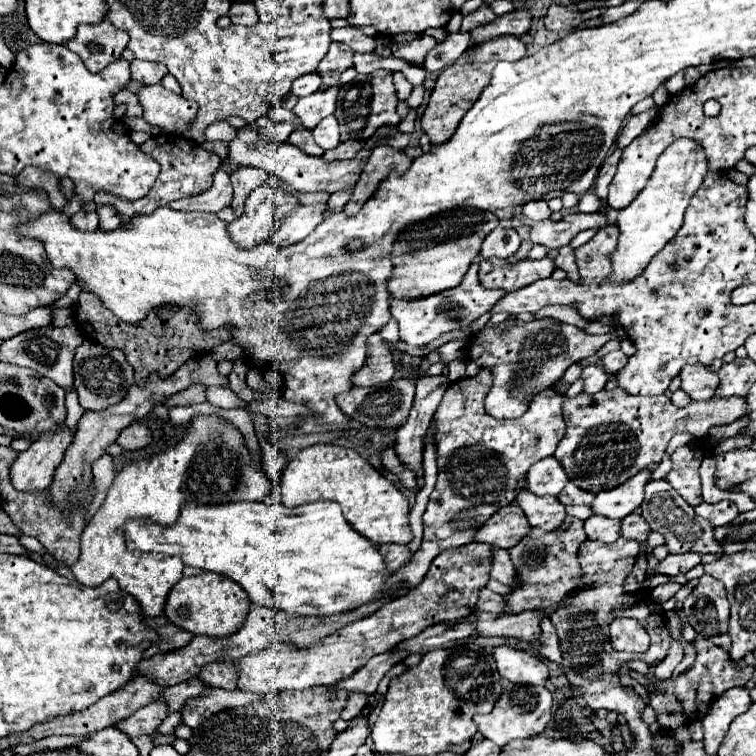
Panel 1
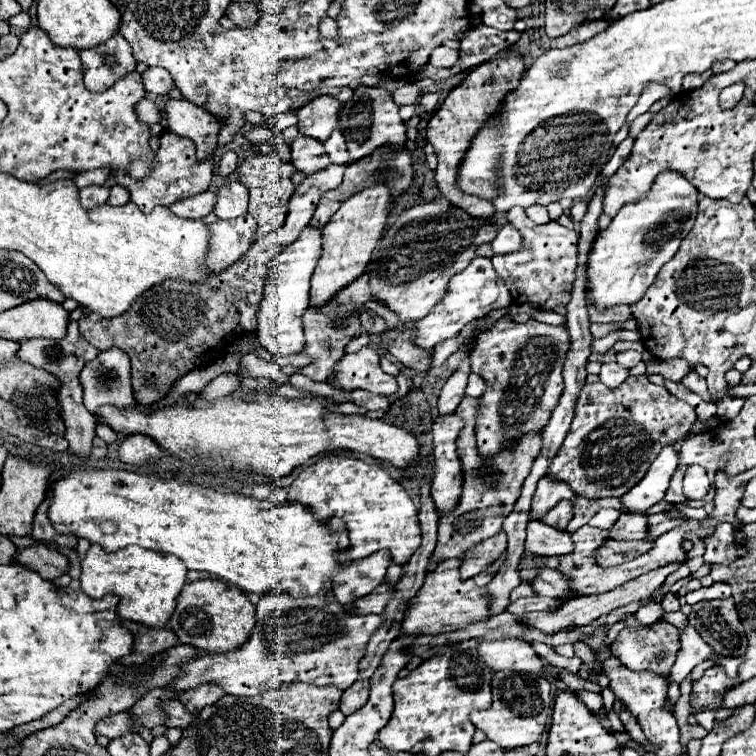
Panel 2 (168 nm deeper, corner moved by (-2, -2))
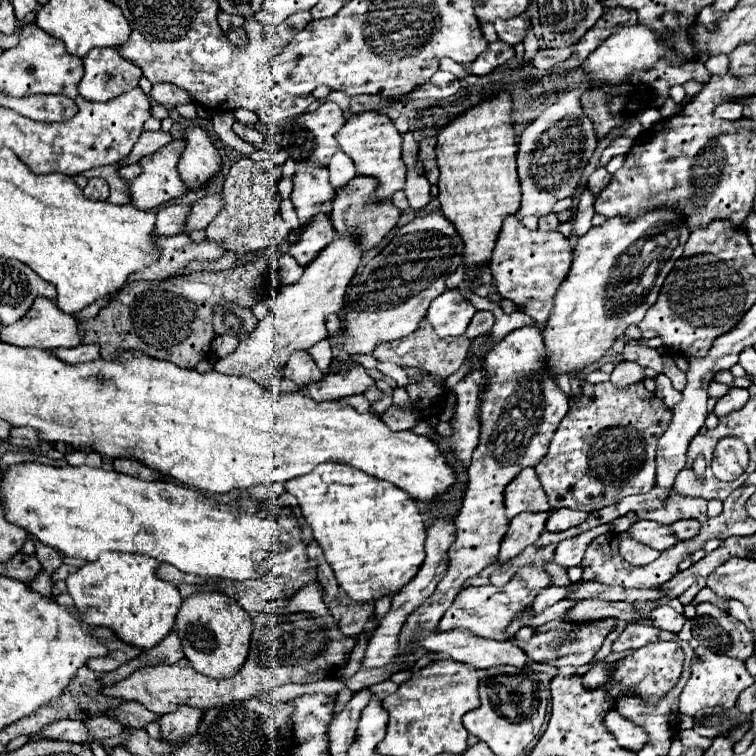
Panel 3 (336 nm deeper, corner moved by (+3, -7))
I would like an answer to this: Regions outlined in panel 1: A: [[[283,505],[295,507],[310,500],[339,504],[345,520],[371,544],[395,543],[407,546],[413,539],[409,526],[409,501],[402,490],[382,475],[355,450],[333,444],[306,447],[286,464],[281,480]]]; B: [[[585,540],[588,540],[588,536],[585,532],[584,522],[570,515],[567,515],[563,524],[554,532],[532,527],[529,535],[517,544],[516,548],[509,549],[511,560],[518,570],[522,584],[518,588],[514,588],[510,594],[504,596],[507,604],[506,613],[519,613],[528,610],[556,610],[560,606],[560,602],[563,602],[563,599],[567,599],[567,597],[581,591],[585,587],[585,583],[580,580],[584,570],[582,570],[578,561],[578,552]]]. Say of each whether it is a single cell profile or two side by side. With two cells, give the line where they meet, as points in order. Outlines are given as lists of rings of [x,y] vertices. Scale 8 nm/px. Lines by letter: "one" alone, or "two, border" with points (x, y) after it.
A: one
B: one

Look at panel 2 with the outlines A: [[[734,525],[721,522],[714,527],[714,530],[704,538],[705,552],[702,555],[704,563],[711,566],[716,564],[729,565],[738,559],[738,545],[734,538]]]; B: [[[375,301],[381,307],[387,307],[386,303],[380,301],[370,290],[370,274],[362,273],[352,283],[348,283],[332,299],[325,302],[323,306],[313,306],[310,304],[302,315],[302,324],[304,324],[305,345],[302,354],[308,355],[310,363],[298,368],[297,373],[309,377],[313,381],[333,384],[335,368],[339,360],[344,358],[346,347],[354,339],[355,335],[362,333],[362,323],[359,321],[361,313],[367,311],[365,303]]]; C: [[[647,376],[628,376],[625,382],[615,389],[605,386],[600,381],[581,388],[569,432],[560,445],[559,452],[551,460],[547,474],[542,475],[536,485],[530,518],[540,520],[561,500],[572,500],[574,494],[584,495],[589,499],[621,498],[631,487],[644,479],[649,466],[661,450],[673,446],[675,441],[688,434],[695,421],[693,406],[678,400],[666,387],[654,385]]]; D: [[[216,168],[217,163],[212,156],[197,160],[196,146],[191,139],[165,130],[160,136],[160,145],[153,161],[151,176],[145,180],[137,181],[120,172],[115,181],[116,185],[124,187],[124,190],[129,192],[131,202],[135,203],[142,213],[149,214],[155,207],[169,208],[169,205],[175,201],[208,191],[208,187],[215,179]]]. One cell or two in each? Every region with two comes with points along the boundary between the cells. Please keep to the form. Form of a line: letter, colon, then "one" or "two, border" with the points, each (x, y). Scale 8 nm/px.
A: one
B: one
C: two, border (547, 474), (563, 481), (574, 493)
D: one

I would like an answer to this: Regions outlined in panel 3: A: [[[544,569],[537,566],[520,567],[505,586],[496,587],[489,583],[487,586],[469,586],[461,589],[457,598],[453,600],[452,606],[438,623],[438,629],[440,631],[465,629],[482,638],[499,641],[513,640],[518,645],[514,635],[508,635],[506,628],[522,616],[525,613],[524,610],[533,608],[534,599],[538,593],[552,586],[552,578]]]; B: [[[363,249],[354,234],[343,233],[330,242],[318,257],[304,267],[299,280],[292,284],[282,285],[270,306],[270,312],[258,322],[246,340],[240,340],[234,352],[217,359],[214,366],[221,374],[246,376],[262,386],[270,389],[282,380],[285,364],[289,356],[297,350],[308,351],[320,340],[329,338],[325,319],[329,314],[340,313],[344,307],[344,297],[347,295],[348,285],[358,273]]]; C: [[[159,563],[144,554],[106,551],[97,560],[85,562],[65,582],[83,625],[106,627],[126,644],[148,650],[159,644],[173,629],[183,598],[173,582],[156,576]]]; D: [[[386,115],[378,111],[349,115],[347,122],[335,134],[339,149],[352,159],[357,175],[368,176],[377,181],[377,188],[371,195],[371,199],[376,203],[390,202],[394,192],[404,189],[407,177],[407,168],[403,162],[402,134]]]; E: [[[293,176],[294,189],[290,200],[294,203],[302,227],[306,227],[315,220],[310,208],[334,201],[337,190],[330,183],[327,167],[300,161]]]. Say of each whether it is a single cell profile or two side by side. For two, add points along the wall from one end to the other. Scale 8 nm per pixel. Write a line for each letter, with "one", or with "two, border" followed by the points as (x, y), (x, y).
A: one
B: one
C: one
D: one
E: one

